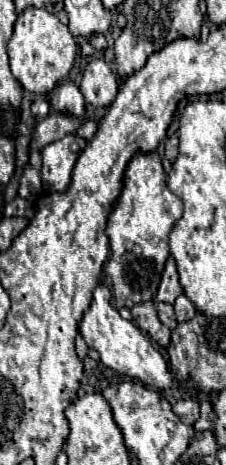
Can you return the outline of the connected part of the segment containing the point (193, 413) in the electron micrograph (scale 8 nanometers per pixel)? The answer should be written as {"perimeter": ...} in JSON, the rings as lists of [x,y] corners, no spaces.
{"perimeter":[[[191,397],[189,399],[183,399],[183,401],[177,401],[173,405],[173,413],[185,423],[185,425],[193,425],[199,417],[199,403],[193,401]]]}

